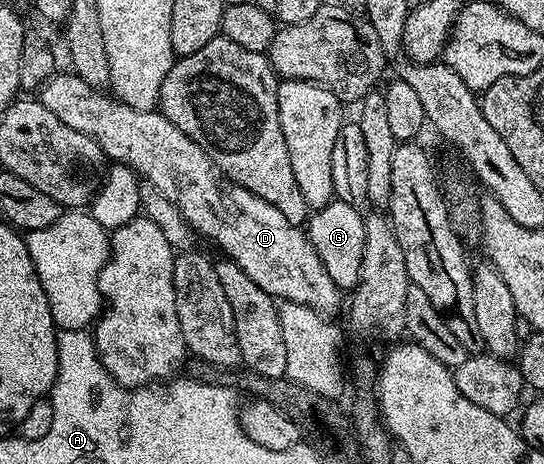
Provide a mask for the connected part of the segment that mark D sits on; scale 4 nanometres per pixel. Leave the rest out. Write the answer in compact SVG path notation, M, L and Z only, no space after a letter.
M73 72L54 73L42 85L42 89L37 91L36 98L44 104L44 108L48 108L48 112L52 112L52 116L64 120L68 128L76 128L76 132L84 132L84 136L92 136L92 140L100 144L107 159L129 166L142 182L152 184L160 192L164 192L164 196L168 196L168 200L179 209L193 231L201 237L203 234L204 237L211 238L220 249L226 250L225 257L240 264L240 268L248 272L248 277L260 284L260 288L264 288L264 292L268 292L275 300L311 306L327 316L333 315L333 310L341 302L343 305L343 291L339 290L332 276L324 272L324 264L320 264L320 256L316 254L316 248L312 248L305 229L290 222L288 216L284 216L280 208L268 204L268 200L260 200L260 196L248 192L248 188L237 186L202 151L200 144L184 136L184 132L180 132L180 128L176 128L176 124L172 124L172 120L165 118L157 109L133 110Z

